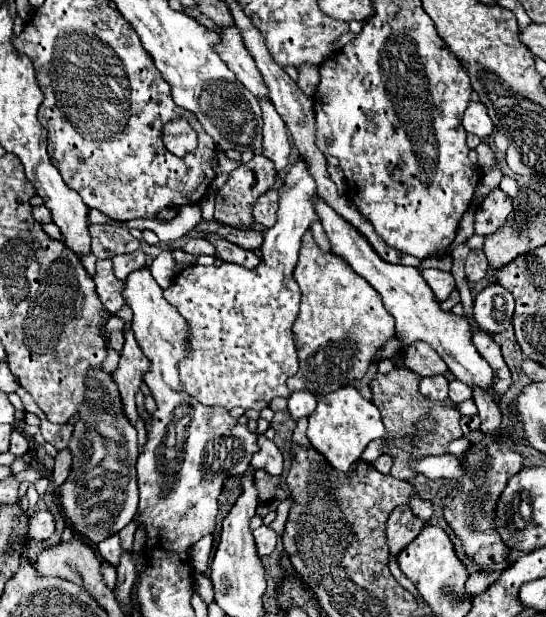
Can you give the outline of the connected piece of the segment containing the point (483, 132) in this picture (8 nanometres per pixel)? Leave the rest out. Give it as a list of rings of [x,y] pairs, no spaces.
[[[469,102],[467,110],[463,112],[463,128],[479,138],[487,138],[493,132],[491,118],[487,114],[487,108],[483,108],[481,102]]]

